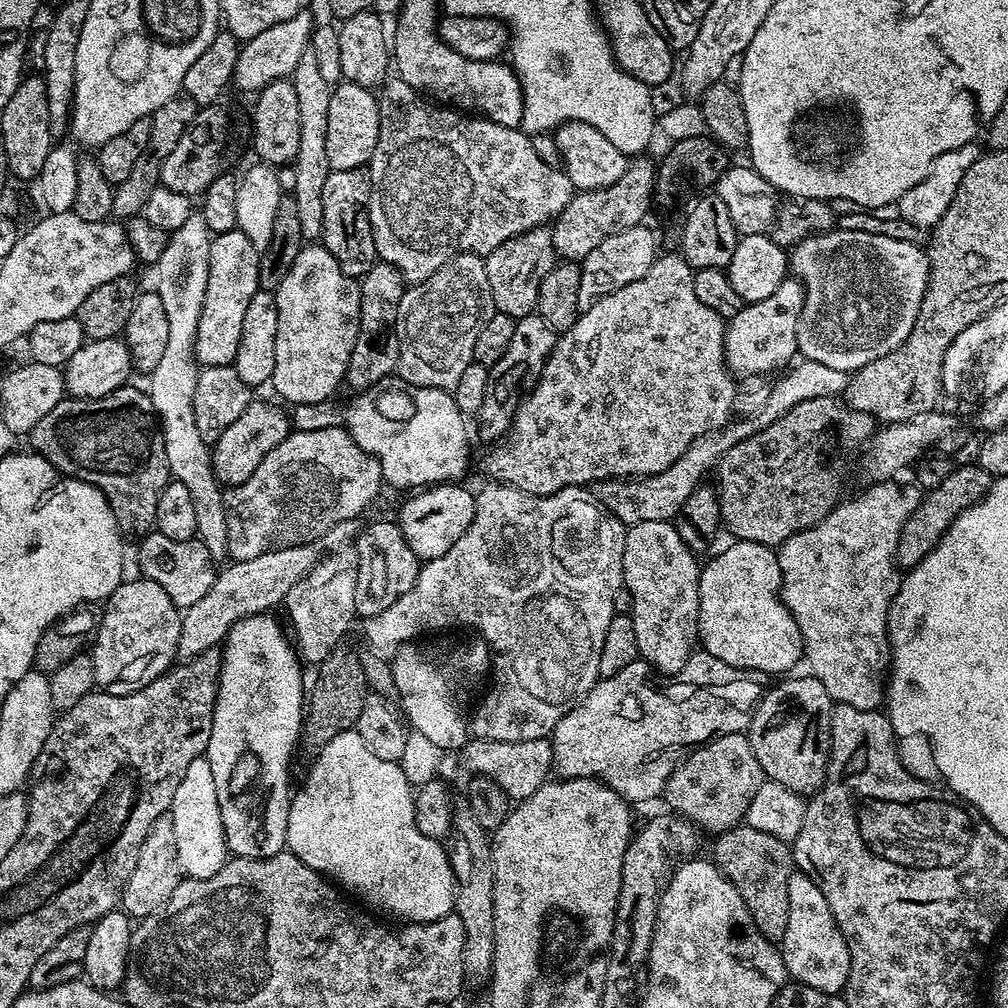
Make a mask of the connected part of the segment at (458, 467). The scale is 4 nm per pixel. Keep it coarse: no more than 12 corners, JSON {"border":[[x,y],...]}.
{"border":[[443,388],[357,393],[343,423],[385,483],[461,481],[468,422]]}

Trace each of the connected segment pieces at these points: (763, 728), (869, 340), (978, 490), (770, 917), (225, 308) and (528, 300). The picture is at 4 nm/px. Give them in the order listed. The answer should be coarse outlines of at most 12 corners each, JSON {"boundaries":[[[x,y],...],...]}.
{"boundaries":[[[815,676],[764,692],[746,735],[767,779],[813,794],[834,701]],[[805,236],[799,355],[851,374],[910,338],[928,253]],[[960,464],[921,499],[898,538],[896,563],[922,562],[994,477]],[[747,826],[710,859],[767,940],[786,934],[789,841]],[[238,228],[212,236],[196,358],[231,365],[262,253]],[[551,227],[487,253],[493,309],[533,315],[557,263]]]}

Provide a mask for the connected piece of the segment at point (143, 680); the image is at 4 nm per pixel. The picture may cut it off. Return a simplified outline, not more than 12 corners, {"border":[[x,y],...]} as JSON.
{"border":[[125,579],[90,648],[97,689],[125,696],[173,667],[182,612]]}

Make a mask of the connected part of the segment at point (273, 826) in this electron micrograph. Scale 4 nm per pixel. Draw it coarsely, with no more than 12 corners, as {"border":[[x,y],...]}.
{"border":[[260,612],[222,645],[206,753],[225,846],[285,851],[301,657]]}

